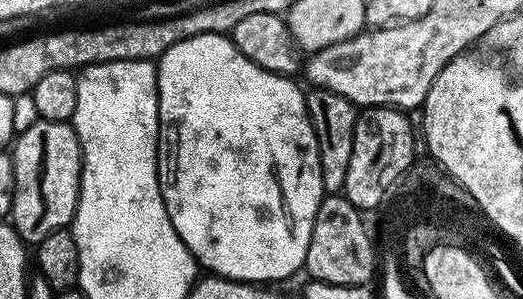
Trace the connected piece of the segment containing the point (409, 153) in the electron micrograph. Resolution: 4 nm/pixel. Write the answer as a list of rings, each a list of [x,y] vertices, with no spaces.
[[[373,106],[364,109],[355,119],[353,156],[349,156],[349,172],[345,172],[342,193],[361,212],[378,209],[394,183],[416,161],[415,134],[407,118],[410,117],[404,111],[393,106]]]

